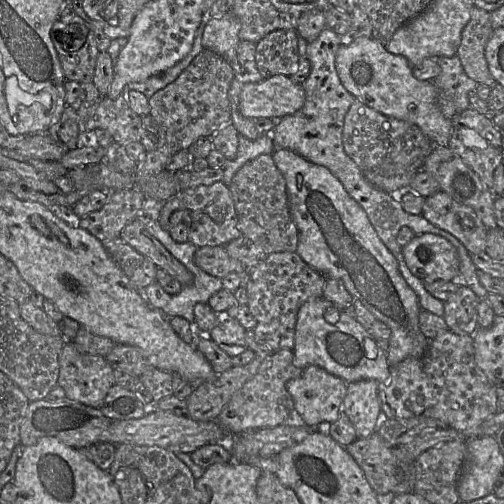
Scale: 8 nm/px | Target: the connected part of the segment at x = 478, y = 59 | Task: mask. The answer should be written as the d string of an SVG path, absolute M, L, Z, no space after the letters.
M477 6L471 10L471 16L464 27L457 51L467 76L490 88L497 82L493 78L485 58L486 45L493 34L490 12Z

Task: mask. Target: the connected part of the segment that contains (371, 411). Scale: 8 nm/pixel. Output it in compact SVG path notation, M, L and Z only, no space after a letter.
M362 379L347 383L347 394L342 411L356 429L358 438L367 438L376 432L381 413L379 383L372 379Z

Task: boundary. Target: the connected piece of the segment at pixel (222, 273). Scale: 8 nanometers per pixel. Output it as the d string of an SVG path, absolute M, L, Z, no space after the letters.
M206 246L197 248L195 263L204 272L217 278L224 278L231 272L242 273L244 269L241 264L231 258L224 246Z

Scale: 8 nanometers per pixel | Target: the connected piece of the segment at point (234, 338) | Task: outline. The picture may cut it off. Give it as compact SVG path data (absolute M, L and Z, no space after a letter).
M219 313L218 320L219 323L209 332L209 339L231 357L246 351L247 330L226 313Z

